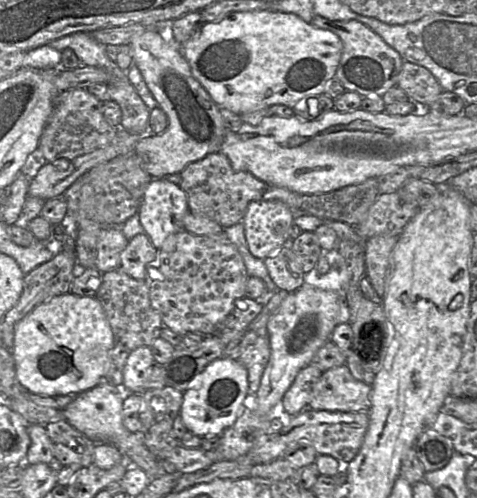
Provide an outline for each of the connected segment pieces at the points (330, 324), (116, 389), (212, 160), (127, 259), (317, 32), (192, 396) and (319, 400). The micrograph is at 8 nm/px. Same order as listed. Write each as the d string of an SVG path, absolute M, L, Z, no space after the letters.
M304 283L287 295L267 323L271 354L256 392L257 415L268 415L282 401L296 375L311 363L316 352L331 339L335 327L346 322L349 322L348 307L336 292Z
M102 380L90 390L75 396L74 400L64 409L64 420L94 443L115 446L123 456L130 458L134 466L142 469L151 481L168 475L162 468L164 459L157 458L144 446L141 431L130 432L124 427L122 419L124 392L122 387Z
M221 152L189 163L180 176L179 186L187 195L189 210L217 222L223 228L242 221L251 201L276 199L291 209L300 209L300 197L304 195L262 181L249 172L234 171L229 159Z
M145 233L137 234L128 241L121 252L121 269L137 280L144 280L146 271L158 256L156 249Z
M274 10L232 12L214 22L204 23L204 25L192 38L181 46L182 54L190 66L192 75L205 88L213 101L220 108L226 108L237 115L241 115L248 111L268 108L273 105L285 105L290 108L294 108L295 111L295 106L299 104L305 97L324 93L327 83L336 75L343 51L343 43L336 34L328 30L316 28L311 23L305 22L302 18L293 13L284 13Z
M220 357L209 363L194 385L183 392L179 414L187 431L196 436L222 434L244 410L247 395L247 369L238 360Z
M346 365L324 371L315 383L308 408L331 412L369 411L371 386L356 379Z

